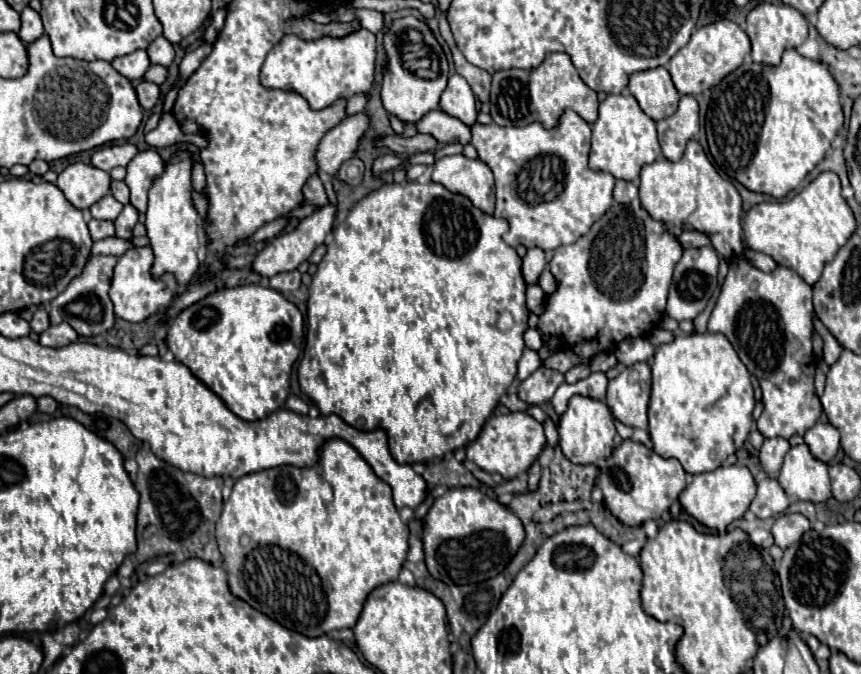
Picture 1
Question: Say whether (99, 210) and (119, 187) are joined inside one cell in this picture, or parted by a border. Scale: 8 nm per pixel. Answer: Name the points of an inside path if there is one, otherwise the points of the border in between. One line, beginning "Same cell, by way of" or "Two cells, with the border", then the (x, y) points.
Two cells, with the border (109, 193), (112, 194), (112, 196), (114, 196), (114, 198), (116, 198), (118, 202), (121, 202), (124, 205)

